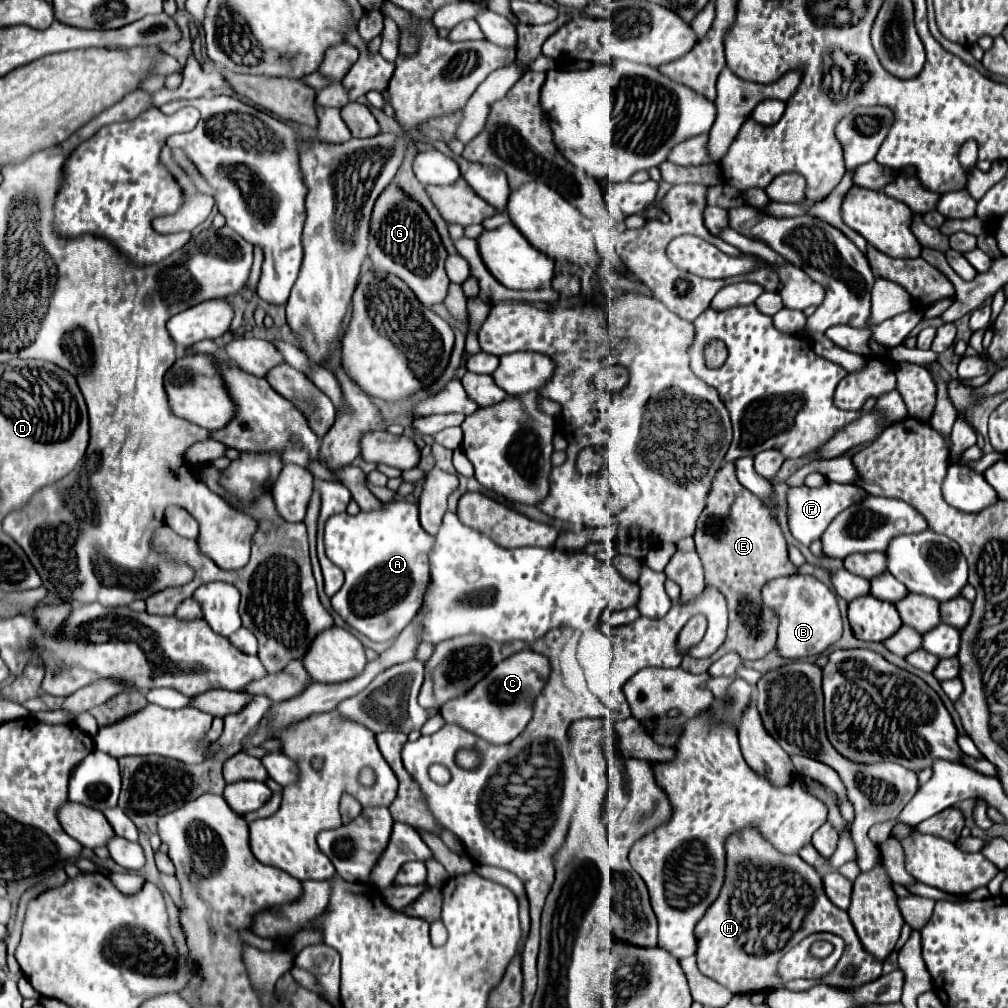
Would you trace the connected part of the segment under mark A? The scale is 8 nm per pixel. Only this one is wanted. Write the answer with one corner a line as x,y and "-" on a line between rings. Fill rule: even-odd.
387,502
381,512
331,516
325,524
325,552
345,572
343,588
331,598
333,610
369,640
393,640
421,608
433,544
435,538
423,532
417,504
411,502

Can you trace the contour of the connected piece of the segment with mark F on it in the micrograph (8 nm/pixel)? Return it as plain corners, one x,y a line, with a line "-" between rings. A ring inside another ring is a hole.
825,482
821,488
807,488
807,486
789,488
787,490
787,524
789,524
793,538
799,540
801,544
809,546
813,540
821,538
821,534
825,532
829,522
839,512
843,512
851,504
857,504
865,496
867,496
867,492
857,488
855,484
837,484
837,482

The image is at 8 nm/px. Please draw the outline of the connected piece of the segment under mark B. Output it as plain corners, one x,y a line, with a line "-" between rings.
795,574
789,578
777,578
763,588
763,602
779,616
779,640
777,650
783,658
805,658
825,652
843,634
843,620
837,606
835,592
813,576

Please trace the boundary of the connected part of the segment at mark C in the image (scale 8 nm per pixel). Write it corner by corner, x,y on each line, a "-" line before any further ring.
521,650
515,656
501,660
469,692
445,702
439,708
439,714
445,718
445,722
459,724
491,744
509,744
531,720
531,704
549,680
549,672
549,660
543,654

